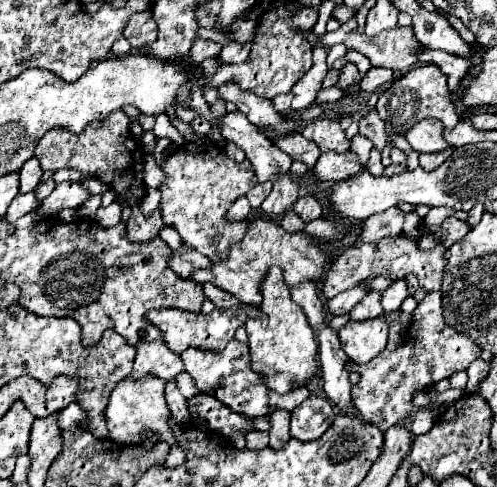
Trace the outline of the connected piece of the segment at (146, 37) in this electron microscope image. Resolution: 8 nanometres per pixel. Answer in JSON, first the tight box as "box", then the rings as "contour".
{"box":[124,10,158,50],"contour":[[[150,10],[146,12],[138,12],[132,14],[128,20],[128,26],[124,30],[124,38],[128,38],[128,42],[132,44],[134,50],[146,50],[146,46],[150,46],[150,42],[154,42],[154,38],[158,38],[156,34],[156,22]]]}

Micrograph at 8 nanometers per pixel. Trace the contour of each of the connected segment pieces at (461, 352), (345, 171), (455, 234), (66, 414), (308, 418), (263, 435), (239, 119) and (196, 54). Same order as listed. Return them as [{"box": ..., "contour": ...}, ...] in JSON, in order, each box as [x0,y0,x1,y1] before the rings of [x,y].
[{"box":[346,292,480,432],"contour":[[[440,292],[426,294],[412,314],[409,335],[400,348],[394,352],[380,352],[364,366],[352,362],[346,366],[350,372],[360,374],[359,382],[351,390],[354,406],[366,422],[378,426],[382,432],[412,414],[414,390],[424,390],[428,384],[436,384],[438,380],[448,378],[452,372],[466,370],[468,364],[480,356],[480,348],[470,338],[444,324],[440,298]]]},{"box":[314,152,362,182],"contour":[[[322,152],[322,156],[316,162],[314,176],[318,180],[332,180],[340,182],[350,176],[354,176],[358,170],[362,170],[362,164],[354,152]]]},{"box":[442,218,470,248],"contour":[[[446,218],[442,222],[442,244],[446,244],[446,248],[450,248],[458,240],[462,240],[468,232],[470,232],[468,222],[462,222],[458,218]]]},{"box":[58,402,88,430],"contour":[[[72,402],[70,406],[66,406],[64,410],[60,410],[60,418],[58,418],[58,426],[62,430],[74,428],[74,426],[86,426],[88,424],[88,416],[84,412],[84,408],[78,402]]]},{"box":[290,394,334,442],"contour":[[[312,394],[310,398],[306,398],[300,406],[292,410],[290,434],[292,438],[302,442],[316,440],[326,432],[332,420],[334,420],[332,404],[326,398]]]},{"box":[246,431,269,450],"contour":[[[266,431],[258,432],[248,432],[246,434],[246,447],[250,450],[261,450],[267,447],[269,444],[269,433]]]},{"box":[222,110,290,182],"contour":[[[236,110],[224,114],[222,136],[244,150],[246,158],[254,166],[258,182],[274,182],[276,174],[290,170],[290,156],[278,150],[278,146],[272,140],[268,140],[268,136],[260,132],[256,126],[250,126],[248,118],[242,112]]]},{"box":[189,38,222,64],"contour":[[[196,38],[196,42],[193,42],[192,48],[189,51],[189,56],[194,62],[202,64],[204,58],[218,58],[220,50],[222,50],[220,44],[216,44],[212,40]]]}]

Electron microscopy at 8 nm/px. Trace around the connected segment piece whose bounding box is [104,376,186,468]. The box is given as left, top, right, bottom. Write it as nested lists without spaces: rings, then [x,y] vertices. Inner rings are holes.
[[[144,376],[140,380],[124,380],[120,382],[112,394],[110,402],[106,406],[106,426],[108,426],[108,436],[110,440],[118,444],[138,444],[142,442],[144,436],[156,434],[160,436],[162,442],[170,445],[169,457],[166,458],[167,467],[178,468],[186,464],[186,452],[177,444],[172,430],[170,430],[170,410],[164,400],[164,380],[154,378],[154,376]]]

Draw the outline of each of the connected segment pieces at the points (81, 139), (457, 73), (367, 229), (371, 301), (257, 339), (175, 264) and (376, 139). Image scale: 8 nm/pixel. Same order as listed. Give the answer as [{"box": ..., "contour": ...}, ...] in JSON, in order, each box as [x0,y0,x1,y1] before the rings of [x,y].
[{"box":[34,110,164,242],"contour":[[[116,110],[114,114],[106,116],[102,122],[90,122],[82,134],[70,134],[70,130],[54,128],[44,134],[44,138],[38,142],[34,156],[40,160],[42,170],[56,172],[60,168],[72,168],[76,172],[88,174],[92,178],[98,178],[104,186],[108,186],[116,194],[116,202],[130,206],[130,218],[126,222],[126,236],[132,242],[150,242],[158,236],[160,228],[164,226],[160,208],[146,216],[140,210],[140,202],[144,198],[144,186],[142,186],[142,160],[144,160],[144,148],[142,142],[130,132],[128,126],[130,118],[124,114],[124,110]]]},{"box":[416,46,470,92],"contour":[[[422,46],[416,54],[418,62],[424,64],[424,62],[432,62],[436,64],[446,76],[448,76],[448,86],[452,92],[456,92],[458,88],[458,82],[466,76],[468,68],[470,68],[470,62],[462,56],[456,56],[456,54],[448,54],[448,52],[442,52],[442,50],[430,50],[426,46]]]},{"box":[358,208,404,244],"contour":[[[390,208],[386,212],[374,214],[364,222],[362,236],[358,238],[358,244],[370,244],[370,242],[378,242],[386,236],[400,234],[402,222],[404,222],[404,212],[398,208]]]},{"box":[350,292,382,320],"contour":[[[368,292],[352,310],[350,310],[350,320],[372,320],[382,316],[382,306],[380,306],[380,292]]]},{"box":[244,266,318,394],"contour":[[[272,266],[268,270],[262,282],[262,294],[264,294],[264,300],[260,304],[262,318],[248,320],[244,326],[248,332],[252,368],[258,374],[262,374],[266,386],[278,394],[286,394],[300,384],[308,386],[308,382],[318,370],[318,362],[316,362],[318,344],[302,308],[292,302],[290,290],[278,266]]]},{"box":[170,245,195,280],"contour":[[[184,245],[182,250],[174,252],[170,258],[170,268],[184,280],[192,280],[192,272],[194,272],[194,264],[190,260],[190,254],[195,251],[188,245]]]},{"box":[358,108,386,150],"contour":[[[368,108],[368,110],[366,110],[366,114],[360,118],[358,126],[360,126],[360,128],[358,128],[358,132],[360,132],[362,136],[370,138],[378,150],[382,150],[382,148],[384,148],[384,144],[386,144],[384,122],[378,118],[376,108]]]}]

